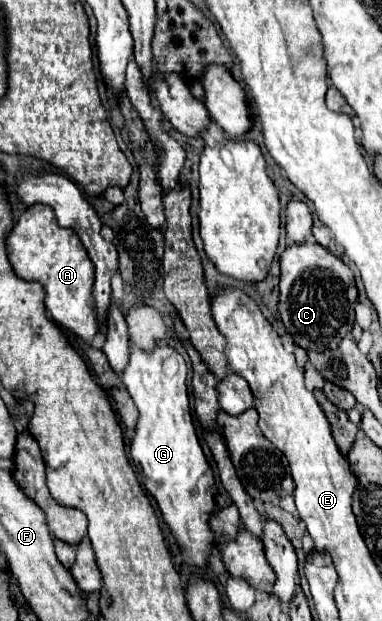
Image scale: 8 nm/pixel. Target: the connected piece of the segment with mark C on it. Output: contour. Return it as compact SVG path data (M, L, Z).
M291 200L287 204L285 216L287 238L297 244L289 246L281 254L281 282L279 282L281 320L297 346L313 352L333 350L337 348L341 338L345 338L351 332L355 322L357 286L353 272L343 260L337 260L327 248L307 242L313 220L305 202Z

